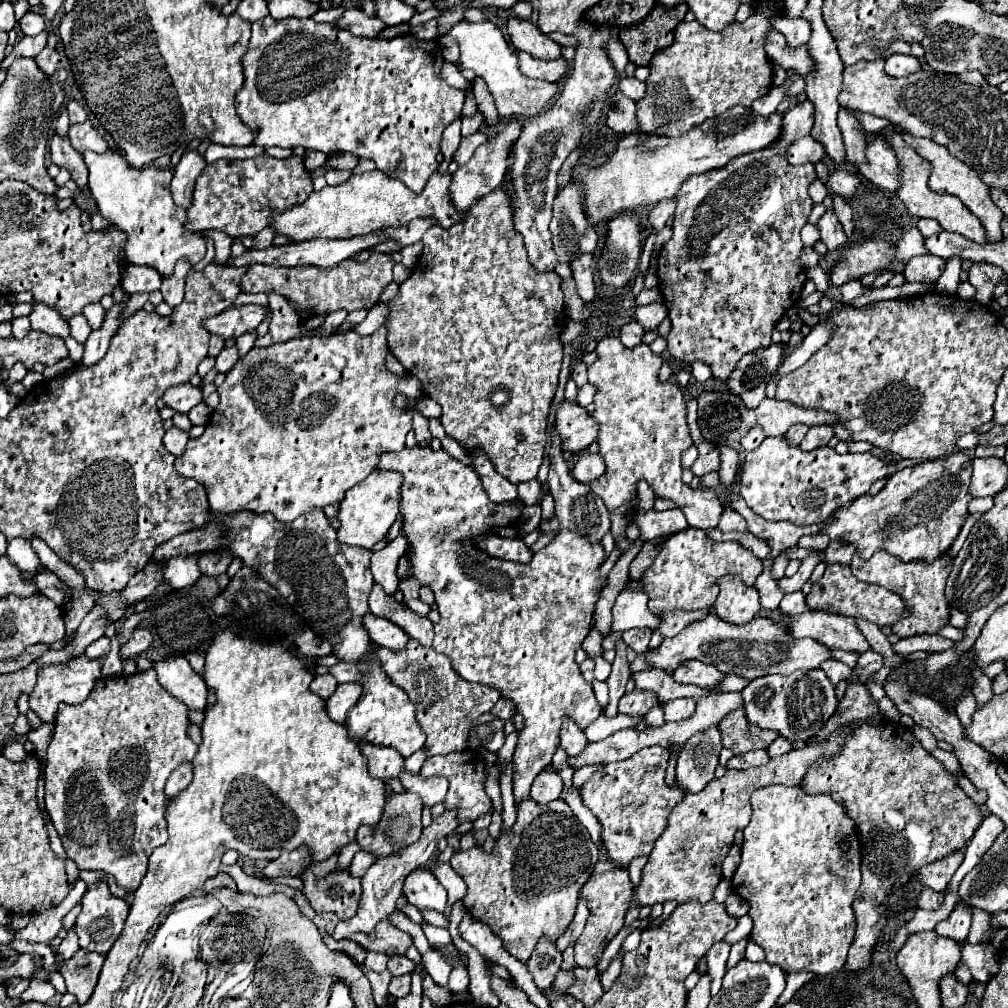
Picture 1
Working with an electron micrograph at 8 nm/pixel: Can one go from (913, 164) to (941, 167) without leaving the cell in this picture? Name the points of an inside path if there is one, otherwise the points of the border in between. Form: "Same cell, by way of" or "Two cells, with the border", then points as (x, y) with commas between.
Two cells, with the border (908, 146), (914, 149), (922, 158), (925, 158), (925, 161), (930, 162), (931, 174), (928, 184), (931, 186)

